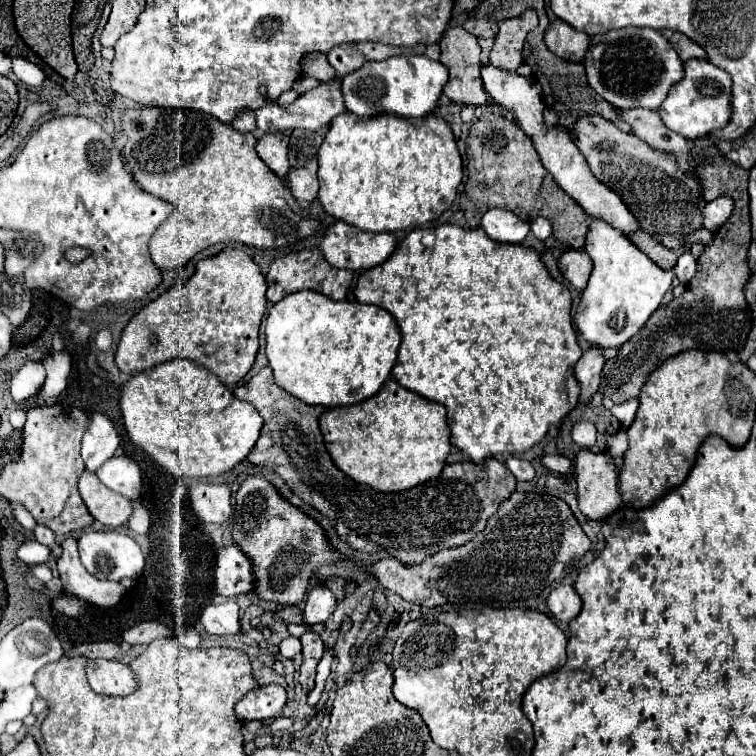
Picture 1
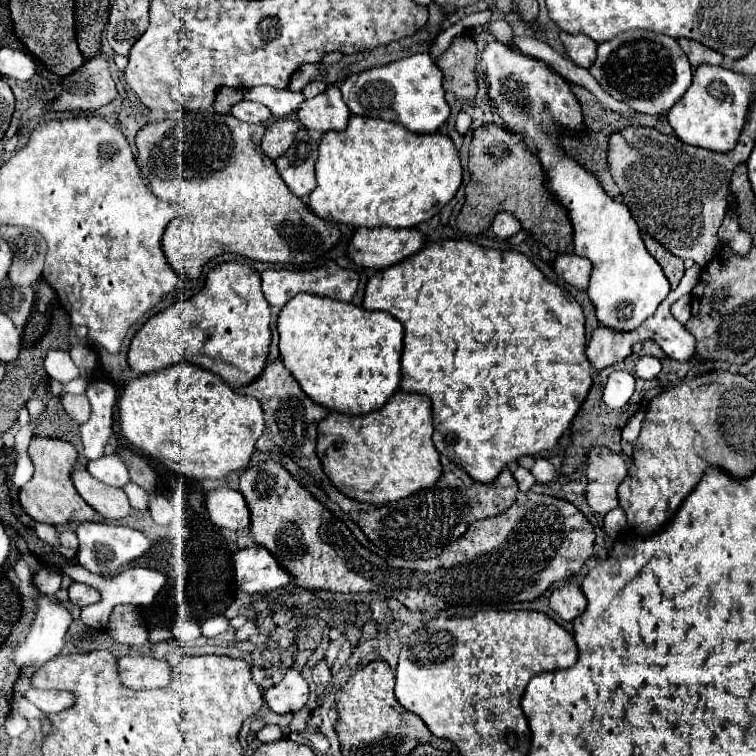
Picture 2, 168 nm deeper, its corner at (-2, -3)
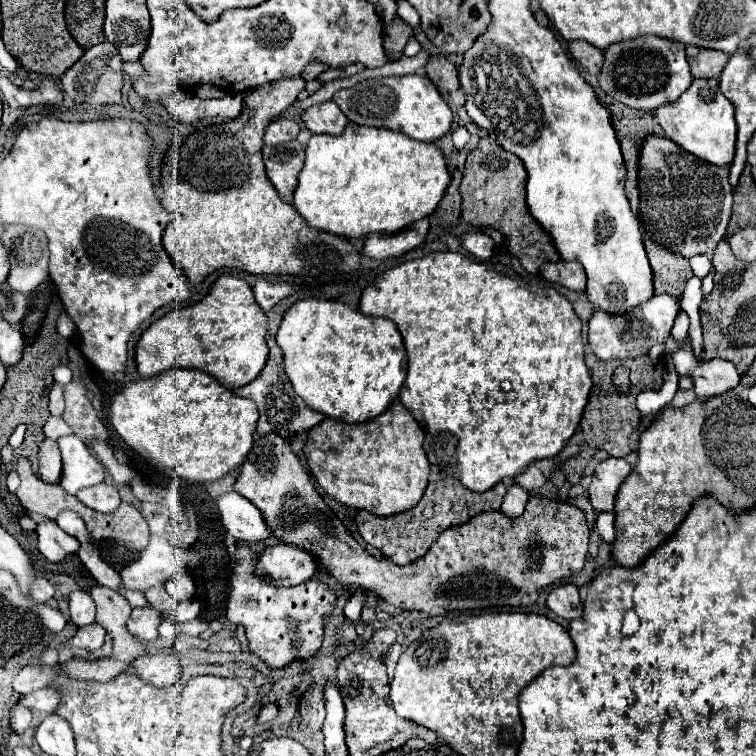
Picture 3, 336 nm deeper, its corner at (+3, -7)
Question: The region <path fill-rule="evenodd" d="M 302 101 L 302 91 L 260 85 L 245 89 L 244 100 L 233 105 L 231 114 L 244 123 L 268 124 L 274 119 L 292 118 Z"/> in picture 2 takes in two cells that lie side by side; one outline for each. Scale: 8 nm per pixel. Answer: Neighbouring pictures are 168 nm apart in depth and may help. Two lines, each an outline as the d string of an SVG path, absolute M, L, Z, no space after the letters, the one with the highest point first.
M260 85L252 89L244 90L244 100L264 104L274 119L287 119L294 116L304 96L302 91L289 89L274 89L268 85Z
M242 100L242 102L233 105L231 114L239 121L250 124L268 124L274 120L270 109L264 104L248 100Z

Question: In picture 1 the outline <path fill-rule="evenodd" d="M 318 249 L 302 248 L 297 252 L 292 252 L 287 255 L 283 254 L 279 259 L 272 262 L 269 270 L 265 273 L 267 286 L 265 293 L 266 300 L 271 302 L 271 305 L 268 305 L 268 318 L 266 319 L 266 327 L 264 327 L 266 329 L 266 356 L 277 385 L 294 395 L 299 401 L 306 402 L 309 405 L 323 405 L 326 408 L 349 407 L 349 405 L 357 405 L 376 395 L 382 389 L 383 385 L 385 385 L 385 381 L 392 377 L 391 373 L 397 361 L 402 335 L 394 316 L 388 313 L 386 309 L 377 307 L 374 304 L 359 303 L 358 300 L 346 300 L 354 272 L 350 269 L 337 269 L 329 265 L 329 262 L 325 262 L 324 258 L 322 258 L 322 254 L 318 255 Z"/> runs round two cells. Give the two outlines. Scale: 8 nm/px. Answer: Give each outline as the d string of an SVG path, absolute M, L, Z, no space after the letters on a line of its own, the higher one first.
M302 248L297 252L283 254L279 259L273 261L269 270L265 273L266 300L271 304L278 303L278 300L284 299L290 293L303 290L318 291L318 293L322 293L335 301L345 300L354 272L350 269L337 269L329 265L329 262L325 262L324 258L322 258L322 254L318 255L318 249Z
M303 290L290 293L282 300L278 300L278 303L268 305L266 319L266 327L264 327L266 335L266 356L269 361L269 367L273 371L274 380L281 389L287 390L288 393L294 395L299 401L306 402L309 405L323 405L326 408L334 407L349 407L349 405L357 405L370 399L370 397L376 395L385 385L385 381L391 378L391 373L394 365L396 364L398 351L402 341L402 335L400 327L398 327L397 321L394 316L388 313L386 309L377 307L374 304L359 303L358 300L338 300L335 301L330 297L326 297L322 293L313 290Z

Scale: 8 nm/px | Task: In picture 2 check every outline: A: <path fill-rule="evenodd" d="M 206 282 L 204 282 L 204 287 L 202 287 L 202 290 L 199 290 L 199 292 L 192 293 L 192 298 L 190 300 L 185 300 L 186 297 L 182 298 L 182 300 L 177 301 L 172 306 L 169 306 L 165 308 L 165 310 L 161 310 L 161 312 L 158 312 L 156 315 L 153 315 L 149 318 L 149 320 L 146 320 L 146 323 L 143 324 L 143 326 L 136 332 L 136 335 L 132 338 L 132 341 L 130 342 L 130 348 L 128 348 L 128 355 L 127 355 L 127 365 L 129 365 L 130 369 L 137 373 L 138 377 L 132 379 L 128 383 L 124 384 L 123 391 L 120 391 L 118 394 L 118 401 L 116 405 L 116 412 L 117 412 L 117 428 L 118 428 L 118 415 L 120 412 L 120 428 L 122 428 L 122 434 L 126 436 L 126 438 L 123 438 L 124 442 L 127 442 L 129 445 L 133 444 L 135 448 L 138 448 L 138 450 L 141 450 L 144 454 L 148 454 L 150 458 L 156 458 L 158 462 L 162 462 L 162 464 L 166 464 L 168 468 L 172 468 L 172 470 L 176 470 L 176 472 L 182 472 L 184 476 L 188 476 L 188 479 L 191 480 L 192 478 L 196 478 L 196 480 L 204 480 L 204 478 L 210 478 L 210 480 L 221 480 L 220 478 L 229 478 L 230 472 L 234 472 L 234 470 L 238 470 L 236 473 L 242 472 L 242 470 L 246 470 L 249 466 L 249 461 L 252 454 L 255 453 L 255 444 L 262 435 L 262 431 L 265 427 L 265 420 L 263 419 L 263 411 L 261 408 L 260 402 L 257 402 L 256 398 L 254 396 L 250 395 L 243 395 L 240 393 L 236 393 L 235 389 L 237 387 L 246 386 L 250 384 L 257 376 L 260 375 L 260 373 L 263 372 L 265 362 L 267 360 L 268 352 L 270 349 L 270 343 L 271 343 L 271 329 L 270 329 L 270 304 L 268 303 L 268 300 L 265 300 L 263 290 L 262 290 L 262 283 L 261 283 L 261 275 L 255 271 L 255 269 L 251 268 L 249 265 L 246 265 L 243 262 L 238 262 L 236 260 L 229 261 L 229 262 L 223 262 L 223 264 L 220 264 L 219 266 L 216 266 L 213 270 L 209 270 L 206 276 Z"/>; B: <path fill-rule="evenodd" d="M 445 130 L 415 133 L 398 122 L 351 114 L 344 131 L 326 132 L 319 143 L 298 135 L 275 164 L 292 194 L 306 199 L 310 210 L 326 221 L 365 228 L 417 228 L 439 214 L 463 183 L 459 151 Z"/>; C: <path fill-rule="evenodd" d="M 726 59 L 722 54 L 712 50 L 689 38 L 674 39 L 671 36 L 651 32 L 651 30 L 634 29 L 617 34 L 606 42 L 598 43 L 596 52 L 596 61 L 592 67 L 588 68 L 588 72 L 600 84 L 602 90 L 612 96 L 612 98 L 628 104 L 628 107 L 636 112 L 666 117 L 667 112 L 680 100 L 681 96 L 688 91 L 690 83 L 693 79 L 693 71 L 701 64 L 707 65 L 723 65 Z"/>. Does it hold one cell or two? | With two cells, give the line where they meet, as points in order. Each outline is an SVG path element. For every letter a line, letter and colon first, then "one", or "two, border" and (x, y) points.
A: two, border (138, 375), (150, 373), (177, 361), (184, 360), (216, 373), (234, 389)
B: two, border (319, 143), (317, 145), (314, 165), (315, 187), (306, 198)
C: two, border (677, 39), (677, 44), (694, 69)

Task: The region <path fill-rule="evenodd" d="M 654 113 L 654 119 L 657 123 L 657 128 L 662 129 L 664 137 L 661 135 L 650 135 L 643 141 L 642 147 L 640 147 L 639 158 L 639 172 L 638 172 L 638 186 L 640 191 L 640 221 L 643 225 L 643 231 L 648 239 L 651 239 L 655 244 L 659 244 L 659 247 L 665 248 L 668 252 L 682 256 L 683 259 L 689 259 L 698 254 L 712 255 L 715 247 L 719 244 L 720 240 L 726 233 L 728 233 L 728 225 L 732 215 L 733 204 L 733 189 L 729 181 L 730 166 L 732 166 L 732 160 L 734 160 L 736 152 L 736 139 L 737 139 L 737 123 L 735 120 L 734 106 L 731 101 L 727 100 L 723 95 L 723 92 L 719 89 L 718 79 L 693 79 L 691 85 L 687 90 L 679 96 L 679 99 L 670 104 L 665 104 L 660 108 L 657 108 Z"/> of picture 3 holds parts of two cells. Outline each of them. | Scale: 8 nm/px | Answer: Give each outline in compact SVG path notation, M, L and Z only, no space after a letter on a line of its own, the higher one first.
M693 79L679 99L657 108L654 119L664 137L714 166L730 167L736 152L737 123L734 106L719 89L718 79Z
M650 135L645 138L640 147L638 161L640 191L640 210L638 211L646 238L659 244L659 247L665 248L668 252L682 256L683 259L689 259L698 254L711 256L720 240L729 232L734 189L729 181L730 167L714 166L714 164L700 160L661 135Z

